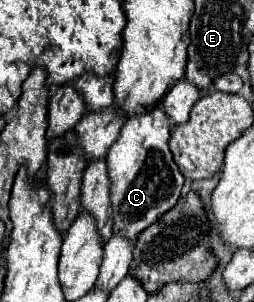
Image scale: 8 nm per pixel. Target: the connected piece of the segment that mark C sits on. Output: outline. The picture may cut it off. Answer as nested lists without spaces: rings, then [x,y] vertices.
[[[156,107],[144,115],[126,119],[120,137],[112,143],[106,155],[108,175],[112,179],[112,233],[134,241],[146,227],[156,223],[160,215],[170,211],[180,199],[184,177],[168,149],[170,121],[166,113]]]

